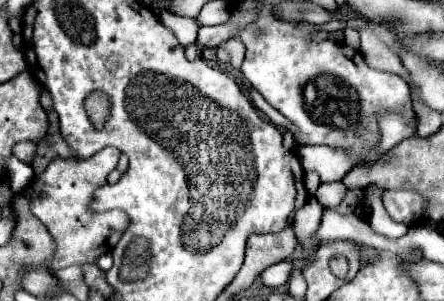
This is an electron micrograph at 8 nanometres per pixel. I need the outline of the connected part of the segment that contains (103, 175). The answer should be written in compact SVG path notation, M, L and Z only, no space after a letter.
M107 147L95 153L89 159L61 159L55 157L41 177L33 179L33 183L25 189L31 197L31 213L47 225L49 233L57 243L57 251L47 269L55 273L67 265L95 263L95 259L115 247L123 231L127 229L127 215L123 211L93 211L91 201L93 193L107 183L107 175L117 167L119 149Z

